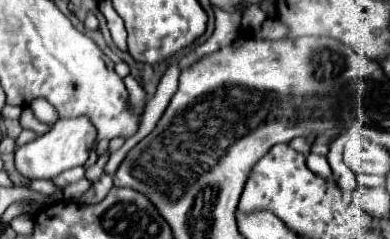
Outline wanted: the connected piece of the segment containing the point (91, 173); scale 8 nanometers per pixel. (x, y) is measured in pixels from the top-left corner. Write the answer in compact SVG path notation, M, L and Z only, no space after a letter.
M109 151L105 153L105 155L99 155L97 157L97 161L95 161L95 165L91 165L89 169L87 169L87 179L91 179L91 181L97 181L101 175L103 175L103 167L105 167L105 163L107 163L107 159L109 159Z

